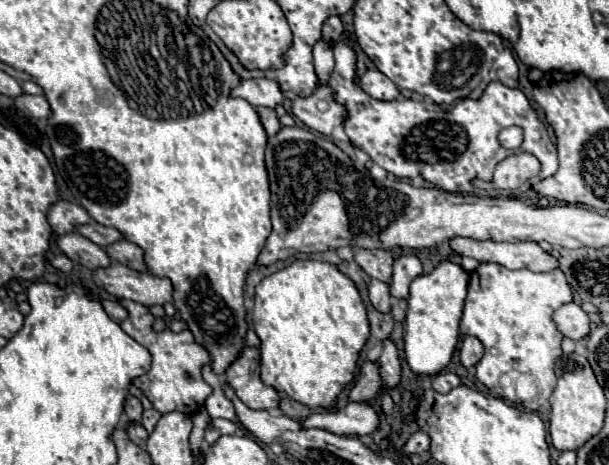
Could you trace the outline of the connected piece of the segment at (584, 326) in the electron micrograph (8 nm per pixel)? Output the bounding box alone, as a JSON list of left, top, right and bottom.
[553,302,591,342]

